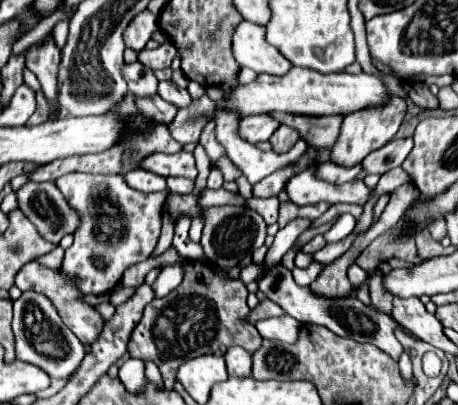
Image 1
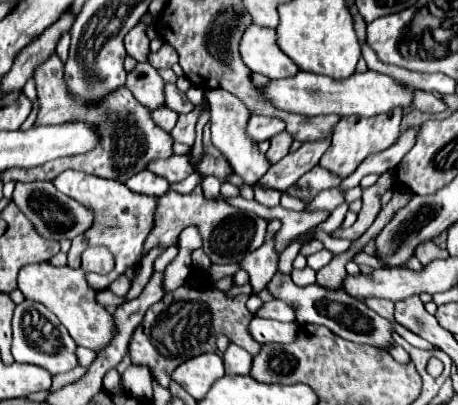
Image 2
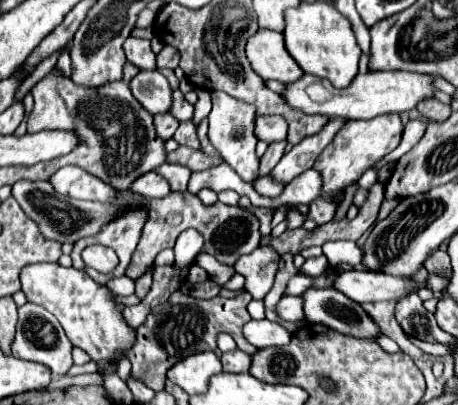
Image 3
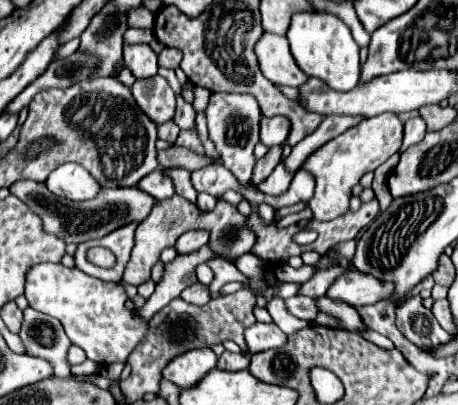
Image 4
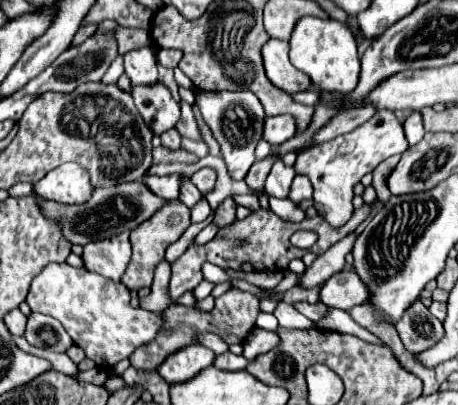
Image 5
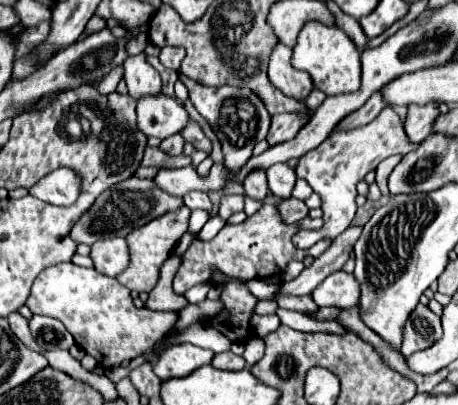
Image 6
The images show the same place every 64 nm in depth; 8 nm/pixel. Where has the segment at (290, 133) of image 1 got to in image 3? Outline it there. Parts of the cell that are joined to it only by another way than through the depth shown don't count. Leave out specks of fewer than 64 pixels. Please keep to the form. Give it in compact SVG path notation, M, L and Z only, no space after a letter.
M286 140L270 144L266 154L260 158L260 176L266 176L272 172L272 168L280 162L280 158L284 156L284 148L286 148Z

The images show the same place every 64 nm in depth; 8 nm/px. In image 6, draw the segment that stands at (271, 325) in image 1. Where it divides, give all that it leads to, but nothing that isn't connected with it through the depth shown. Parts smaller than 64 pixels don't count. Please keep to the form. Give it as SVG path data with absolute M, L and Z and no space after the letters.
M254 336L244 350L244 360L246 360L246 368L250 368L252 364L256 364L262 356L264 356L264 340L260 336Z

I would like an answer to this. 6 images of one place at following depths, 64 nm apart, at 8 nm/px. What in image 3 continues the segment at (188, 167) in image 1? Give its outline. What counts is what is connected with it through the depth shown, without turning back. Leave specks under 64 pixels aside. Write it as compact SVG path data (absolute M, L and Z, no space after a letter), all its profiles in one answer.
M162 164L162 166L156 168L156 172L170 182L172 190L176 190L176 192L186 192L188 180L190 180L190 174L192 174L188 168L180 166L180 164Z

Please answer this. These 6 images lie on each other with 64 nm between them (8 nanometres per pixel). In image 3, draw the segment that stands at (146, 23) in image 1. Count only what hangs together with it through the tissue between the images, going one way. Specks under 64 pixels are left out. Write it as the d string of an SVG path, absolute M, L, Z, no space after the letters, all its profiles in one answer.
M126 38L124 42L126 60L132 62L138 70L156 70L156 54L150 48L148 40L142 38Z

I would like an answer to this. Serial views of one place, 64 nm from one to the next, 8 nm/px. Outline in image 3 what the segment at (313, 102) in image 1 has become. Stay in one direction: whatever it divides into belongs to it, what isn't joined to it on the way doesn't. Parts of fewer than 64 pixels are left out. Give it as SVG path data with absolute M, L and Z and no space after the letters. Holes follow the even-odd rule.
M366 72L366 74L358 74L348 88L338 90L324 78L304 74L298 82L286 86L284 98L292 108L302 110L304 114L324 114L324 116L344 116L350 120L368 120L378 114L390 114L390 112L400 114L400 112L416 108L416 104L422 100L434 98L434 94L436 94L436 88L432 86L434 78L436 76L416 74L416 72ZM316 82L322 84L330 92L330 96L324 102L312 100L306 92L306 88Z

